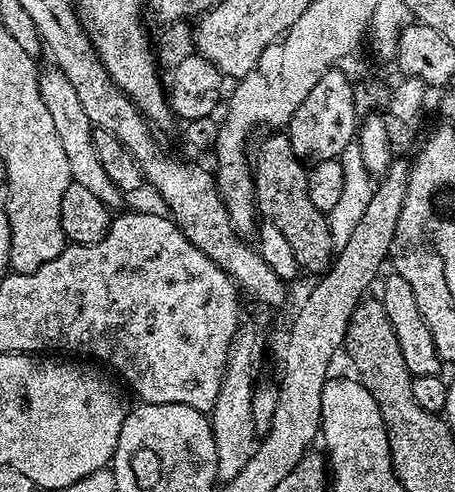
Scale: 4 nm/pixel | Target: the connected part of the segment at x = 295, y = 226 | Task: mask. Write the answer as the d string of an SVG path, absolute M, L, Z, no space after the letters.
M274 131L263 137L266 138L252 165L257 212L265 220L276 223L276 228L284 234L284 239L288 239L296 254L299 270L306 272L307 269L313 275L321 275L330 268L336 256L336 246L332 243L327 214L321 213L312 204L312 199L308 199L307 166L298 160L296 151L292 151L292 143L285 132Z

